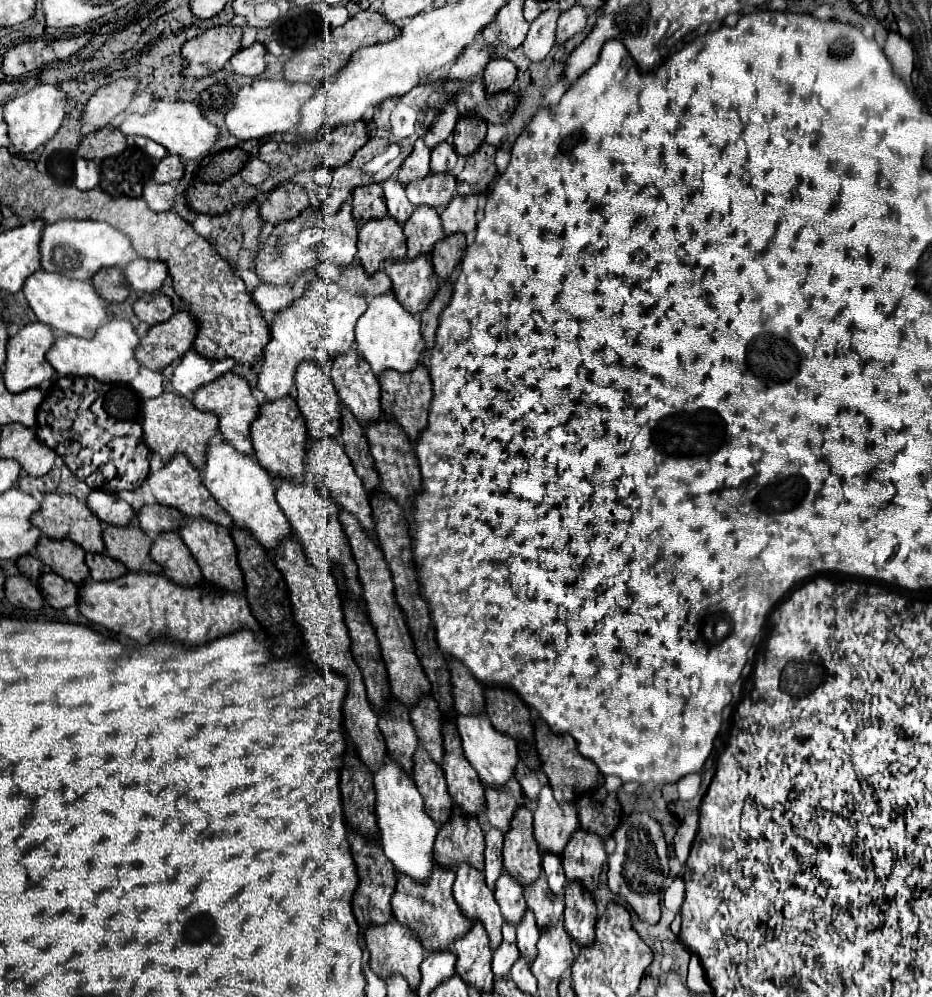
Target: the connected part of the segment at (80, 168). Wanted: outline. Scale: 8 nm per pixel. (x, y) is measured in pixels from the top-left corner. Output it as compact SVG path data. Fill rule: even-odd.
M77 158L75 162L75 188L91 190L99 186L99 166L93 160Z

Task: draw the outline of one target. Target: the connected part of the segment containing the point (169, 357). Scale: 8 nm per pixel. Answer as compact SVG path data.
M177 312L171 320L153 326L135 348L135 358L147 370L163 370L179 360L193 344L197 334L195 320L189 312Z

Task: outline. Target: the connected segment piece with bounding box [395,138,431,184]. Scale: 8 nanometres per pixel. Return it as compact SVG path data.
M419 138L413 146L413 152L407 156L407 160L403 162L401 170L397 170L397 178L407 184L411 180L419 180L429 172L429 156L431 156L431 148L425 148L425 140Z

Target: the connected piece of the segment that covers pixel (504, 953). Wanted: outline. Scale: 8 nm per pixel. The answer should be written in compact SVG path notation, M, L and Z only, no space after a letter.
M503 924L503 942L493 952L493 974L497 978L507 978L509 968L517 962L517 956L521 954L515 946L515 928L511 924Z

